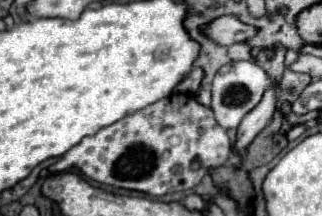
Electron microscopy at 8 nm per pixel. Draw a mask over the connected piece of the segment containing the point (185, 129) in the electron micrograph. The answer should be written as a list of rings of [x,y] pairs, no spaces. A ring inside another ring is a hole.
[[[174,93],[142,111],[126,115],[126,119],[104,127],[96,135],[82,139],[78,147],[72,147],[50,165],[50,173],[76,167],[82,175],[102,185],[162,197],[174,191],[194,189],[208,171],[226,163],[230,147],[226,129],[216,123],[212,109],[196,103],[194,95]]]

